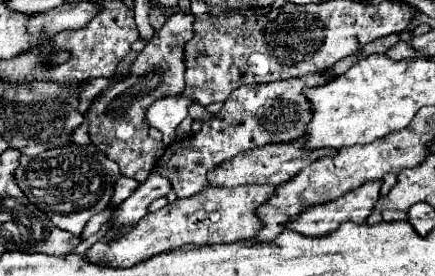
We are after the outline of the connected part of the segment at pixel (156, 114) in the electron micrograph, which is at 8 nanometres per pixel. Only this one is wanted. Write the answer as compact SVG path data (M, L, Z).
M176 95L164 97L148 107L146 121L164 133L164 145L170 145L174 141L174 129L184 117L188 117L188 109L192 103L196 101L186 95Z

